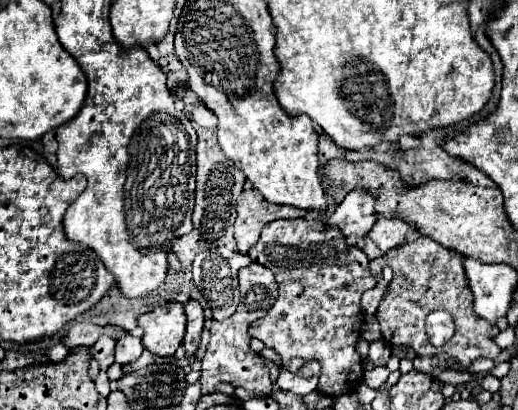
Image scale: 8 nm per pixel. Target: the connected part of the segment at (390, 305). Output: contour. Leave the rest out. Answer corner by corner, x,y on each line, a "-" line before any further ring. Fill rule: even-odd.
422,235
416,241
394,247
386,255
372,259
370,271
376,281
382,279
382,269
386,265
392,267
394,277
384,291
376,317
382,327
384,341
388,345
412,347
418,357
434,357
446,353
462,369
468,369
480,357
496,359
500,355
500,347
494,343
494,337
500,333
498,327
486,323
484,319
478,319
478,315
474,315
472,311
472,291
464,271
464,257
460,253
450,251
440,243
436,243
434,239
-
436,309
448,311
456,325
454,337
442,347
430,345
424,329
426,315

